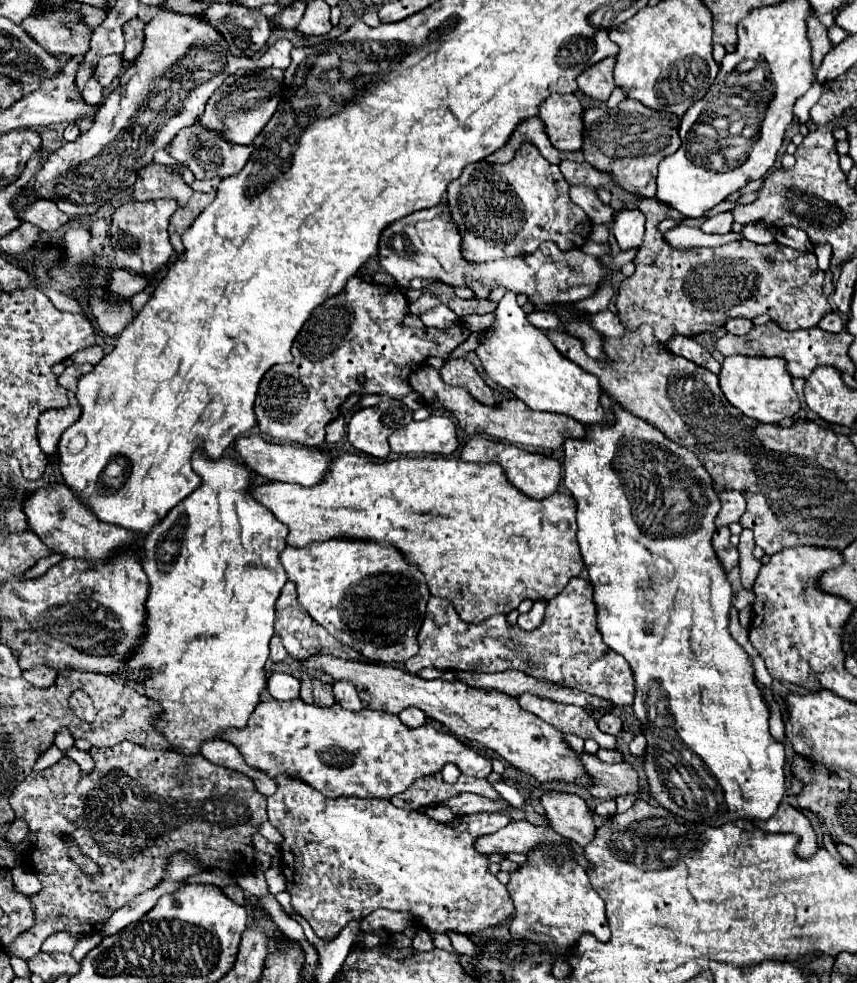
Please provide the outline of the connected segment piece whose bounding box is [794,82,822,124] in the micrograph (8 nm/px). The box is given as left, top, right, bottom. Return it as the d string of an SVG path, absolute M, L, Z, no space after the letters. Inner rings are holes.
M814 82L812 88L810 88L810 92L806 92L804 96L800 96L800 98L796 100L796 104L794 104L794 114L798 116L798 120L800 120L802 124L806 124L806 122L810 120L810 108L820 100L820 94L822 94L822 84Z

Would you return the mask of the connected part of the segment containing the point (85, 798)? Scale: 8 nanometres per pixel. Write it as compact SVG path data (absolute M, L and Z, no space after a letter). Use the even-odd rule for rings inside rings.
M120 742L112 748L91 747L90 751L95 751L92 756L96 764L90 774L82 776L78 765L64 756L54 766L26 776L10 796L10 806L16 816L24 818L32 832L38 832L38 842L30 848L28 858L30 868L44 886L40 894L30 898L36 908L36 924L6 948L10 956L28 960L38 954L42 942L56 932L68 932L78 938L96 934L118 908L162 880L162 868L170 852L196 852L202 870L224 870L236 876L254 868L256 850L250 838L258 832L258 824L266 820L266 798L254 790L250 778L236 770L216 766L200 754L182 756L172 750L146 750L134 742ZM62 832L74 836L82 852L102 864L98 876L82 876L82 872L74 868L74 862L66 856L66 844L62 844Z

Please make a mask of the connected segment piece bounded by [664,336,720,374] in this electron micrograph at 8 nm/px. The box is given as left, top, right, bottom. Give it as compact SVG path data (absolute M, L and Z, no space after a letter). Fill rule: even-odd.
M674 336L674 338L670 338L666 342L664 348L668 352L676 354L676 356L682 356L682 358L686 358L686 360L690 360L690 362L694 362L694 364L710 370L710 372L714 372L714 374L720 372L720 364L712 358L712 354L706 348L702 348L698 342L694 342L692 338Z

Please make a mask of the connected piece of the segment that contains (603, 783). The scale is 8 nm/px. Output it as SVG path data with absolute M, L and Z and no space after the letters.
M580 754L580 760L586 764L586 770L592 776L592 784L588 786L588 792L596 800L610 800L618 796L640 796L640 784L638 784L638 772L626 764L604 764L598 756L594 754Z

